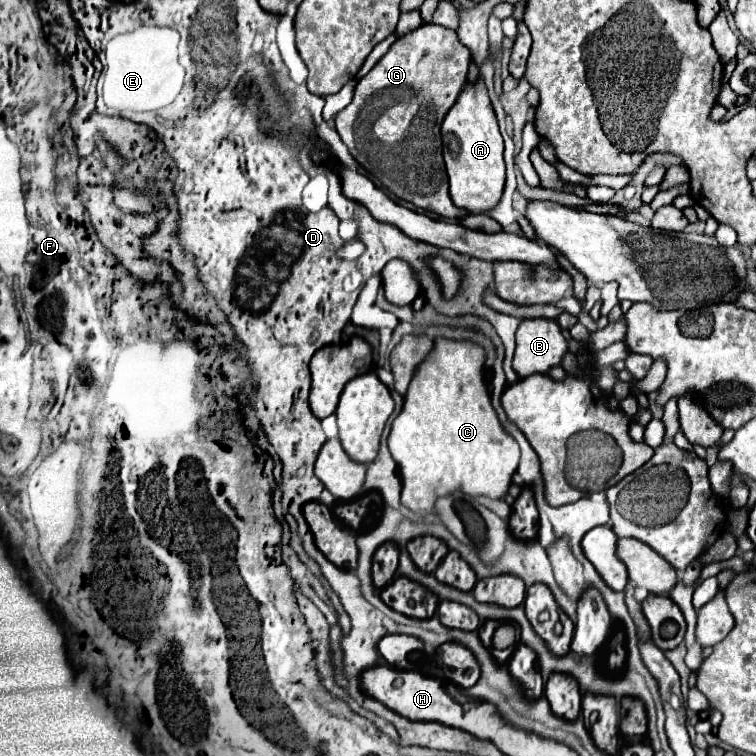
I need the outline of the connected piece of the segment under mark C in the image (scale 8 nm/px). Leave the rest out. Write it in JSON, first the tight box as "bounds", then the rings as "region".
{"bounds":[387,338,519,512],"region":[[[435,338],[431,356],[423,360],[423,364],[415,370],[415,376],[405,394],[403,410],[393,420],[387,438],[391,456],[395,458],[401,472],[401,502],[415,512],[433,512],[435,500],[455,490],[471,496],[485,494],[489,498],[501,498],[509,490],[511,476],[519,464],[519,444],[513,440],[511,434],[505,432],[491,404],[485,380],[485,360],[485,348],[471,340]]]}

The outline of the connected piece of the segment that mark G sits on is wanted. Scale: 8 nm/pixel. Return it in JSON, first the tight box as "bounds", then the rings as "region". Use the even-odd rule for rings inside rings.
{"bounds":[335,24,471,220],"region":[[[423,24],[391,44],[375,68],[357,82],[351,104],[335,118],[349,154],[391,194],[455,220],[469,212],[451,204],[439,128],[467,80],[469,58],[471,52],[451,28]]]}

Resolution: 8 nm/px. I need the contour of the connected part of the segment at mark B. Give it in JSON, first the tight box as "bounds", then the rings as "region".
{"bounds":[513,318,567,378],"region":[[[523,318],[517,332],[517,350],[513,358],[513,368],[521,378],[527,378],[535,372],[547,374],[551,366],[561,364],[563,354],[567,352],[567,340],[561,334],[561,326],[551,318]]]}

